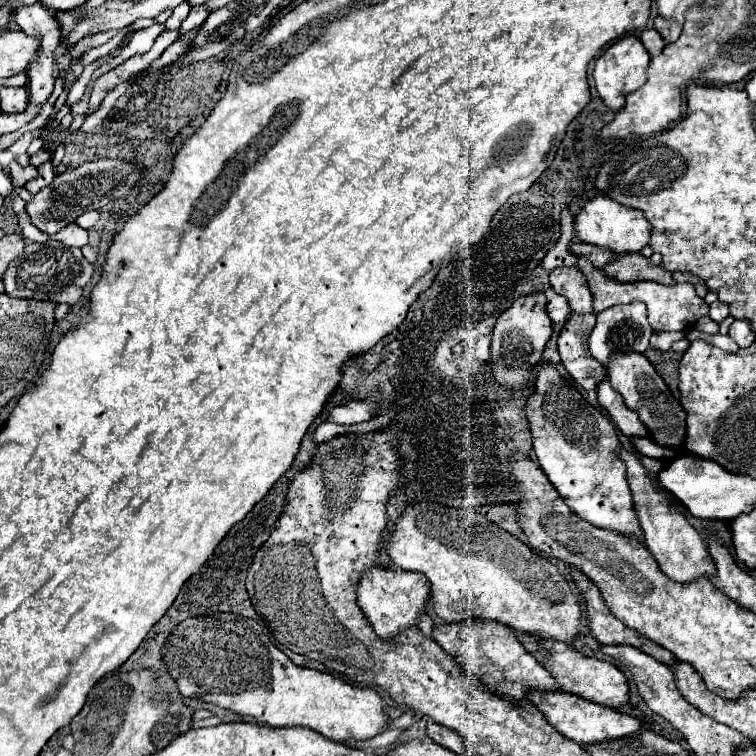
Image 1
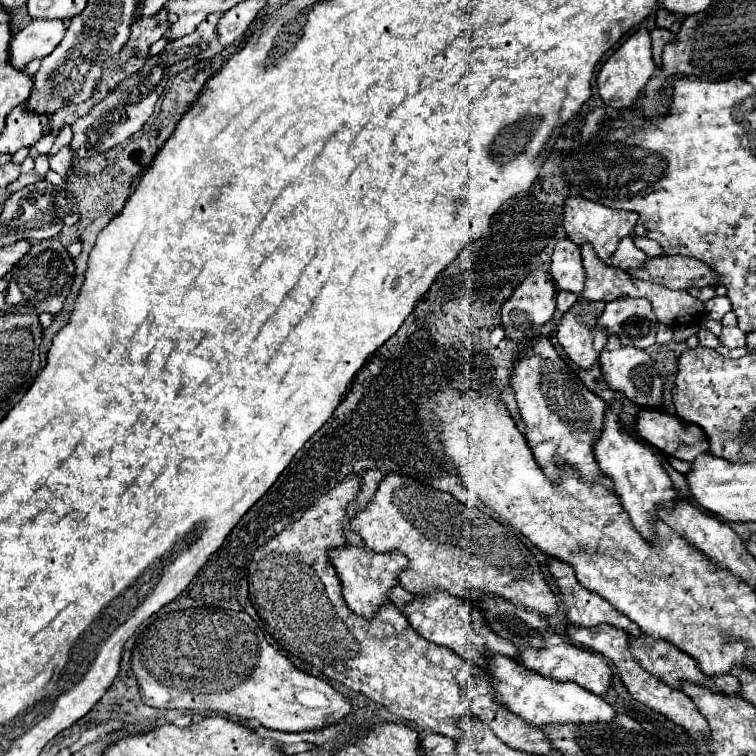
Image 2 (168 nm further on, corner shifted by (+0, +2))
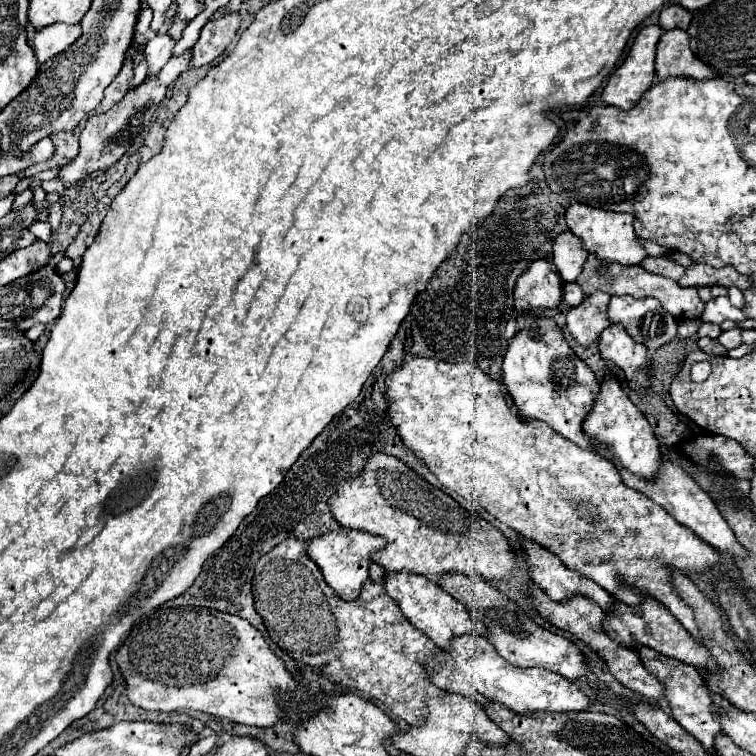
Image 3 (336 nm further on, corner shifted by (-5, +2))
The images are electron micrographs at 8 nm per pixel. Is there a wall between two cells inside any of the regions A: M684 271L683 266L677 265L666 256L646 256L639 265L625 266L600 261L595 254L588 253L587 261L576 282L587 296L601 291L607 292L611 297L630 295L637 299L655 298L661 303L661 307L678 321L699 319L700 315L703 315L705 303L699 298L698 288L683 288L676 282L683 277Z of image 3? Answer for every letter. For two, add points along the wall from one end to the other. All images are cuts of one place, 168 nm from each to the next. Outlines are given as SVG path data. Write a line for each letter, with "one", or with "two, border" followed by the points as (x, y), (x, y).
A: two, border (637, 265), (640, 265), (650, 273), (663, 275), (675, 280)

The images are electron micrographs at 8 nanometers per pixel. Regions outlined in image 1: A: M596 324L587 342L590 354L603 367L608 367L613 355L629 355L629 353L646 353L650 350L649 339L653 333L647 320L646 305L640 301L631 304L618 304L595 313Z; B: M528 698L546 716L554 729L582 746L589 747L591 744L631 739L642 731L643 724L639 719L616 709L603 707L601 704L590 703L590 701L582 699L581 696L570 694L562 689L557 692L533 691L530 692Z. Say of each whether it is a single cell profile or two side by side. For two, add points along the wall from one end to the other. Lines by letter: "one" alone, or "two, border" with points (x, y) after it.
A: one
B: one

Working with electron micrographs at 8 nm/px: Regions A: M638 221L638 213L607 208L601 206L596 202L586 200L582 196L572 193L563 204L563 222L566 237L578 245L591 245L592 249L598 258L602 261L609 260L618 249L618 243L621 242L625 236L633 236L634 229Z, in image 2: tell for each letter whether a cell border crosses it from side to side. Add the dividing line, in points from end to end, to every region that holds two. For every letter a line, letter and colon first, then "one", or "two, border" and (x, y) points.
A: one

